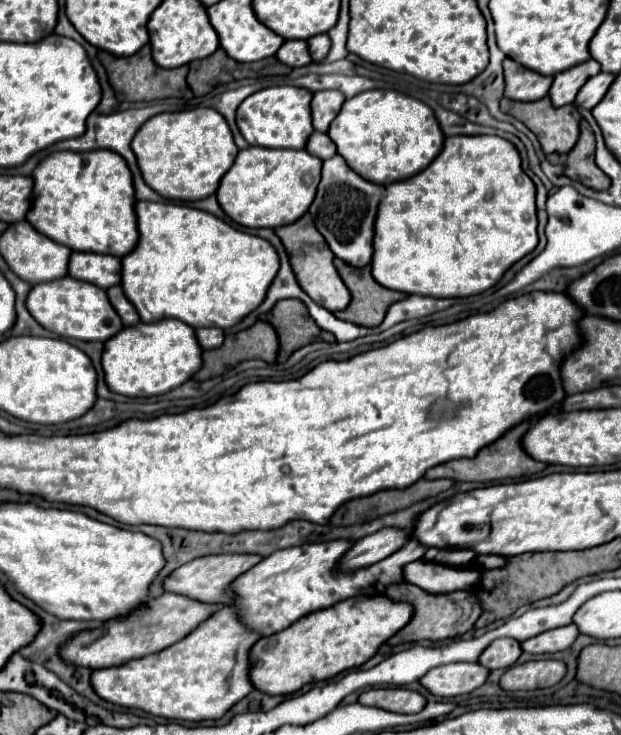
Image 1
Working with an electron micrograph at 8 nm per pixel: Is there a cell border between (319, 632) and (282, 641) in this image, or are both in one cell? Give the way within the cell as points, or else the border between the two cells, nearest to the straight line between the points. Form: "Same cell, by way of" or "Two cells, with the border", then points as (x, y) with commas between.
Same cell, by way of (300, 639)

